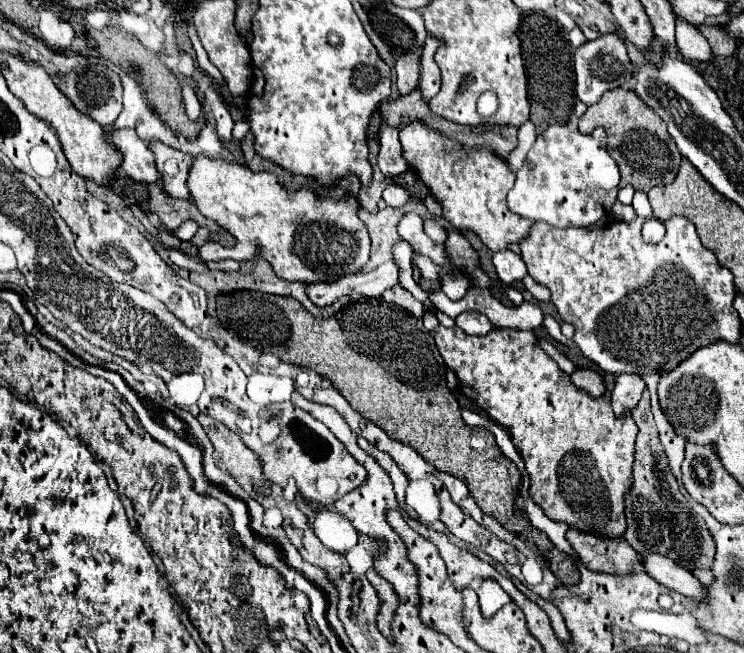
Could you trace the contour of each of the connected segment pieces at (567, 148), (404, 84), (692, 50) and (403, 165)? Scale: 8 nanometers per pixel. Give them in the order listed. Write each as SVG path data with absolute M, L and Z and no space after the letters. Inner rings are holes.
M550 125L536 137L536 143L528 151L524 165L516 171L516 185L508 193L508 209L520 217L532 221L544 221L554 227L590 227L598 219L610 213L620 191L620 171L616 161L606 151L608 135L602 127L596 127L590 135L582 135L576 125Z
M404 53L400 55L400 59L396 61L396 73L398 73L398 91L400 95L408 95L412 93L418 83L420 83L420 73L422 73L422 67L420 67L420 53Z
M676 19L676 43L688 59L712 61L710 45L706 37L696 27L692 27L692 23L684 23L682 19Z
M382 125L380 127L380 155L378 167L386 179L394 179L408 169L408 163L402 157L402 147L398 141L398 129Z

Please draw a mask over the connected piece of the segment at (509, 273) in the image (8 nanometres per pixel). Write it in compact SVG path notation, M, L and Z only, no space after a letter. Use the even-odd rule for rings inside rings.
M498 251L498 253L494 253L494 267L496 267L498 277L504 283L520 281L528 273L528 269L524 267L520 255L514 253L514 251Z

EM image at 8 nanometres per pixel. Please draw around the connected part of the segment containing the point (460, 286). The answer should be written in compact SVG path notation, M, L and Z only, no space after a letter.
M446 275L446 277L442 279L442 291L444 291L452 301L462 299L468 289L470 289L470 279L468 279L466 275L456 275L456 277Z

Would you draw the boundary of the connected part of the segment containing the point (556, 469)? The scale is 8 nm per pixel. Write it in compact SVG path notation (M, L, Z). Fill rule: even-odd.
M438 325L436 331L434 331L434 341L436 341L436 347L440 351L440 355L444 357L444 363L446 367L450 367L456 377L458 377L458 385L462 389L462 393L472 399L492 421L500 423L502 427L506 427L512 435L512 443L514 447L518 449L520 457L524 459L524 465L526 465L526 471L528 471L528 477L530 477L530 497L534 499L534 503L538 507L542 507L542 511L554 519L554 521L564 521L566 525L570 527L576 527L580 531L586 531L586 533L594 533L594 535L608 535L608 537L620 537L624 535L626 531L626 521L624 521L624 493L628 491L630 483L632 483L632 463L634 463L634 439L638 435L638 427L634 423L634 419L630 417L630 413L622 413L622 415L616 415L612 405L610 405L610 391L606 391L604 395L600 397L592 397L588 395L586 391L578 389L572 381L570 381L570 375L568 373L562 373L560 367L540 349L536 349L536 335L532 331L520 331L520 329L496 329L496 331L490 331L488 335L482 335L482 337L472 337L464 331L460 331L460 327L442 327Z

